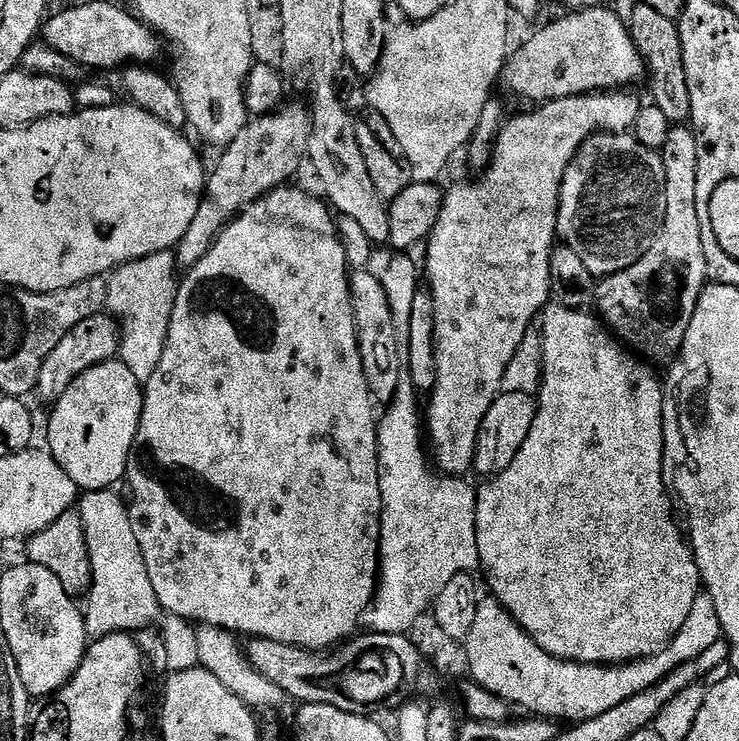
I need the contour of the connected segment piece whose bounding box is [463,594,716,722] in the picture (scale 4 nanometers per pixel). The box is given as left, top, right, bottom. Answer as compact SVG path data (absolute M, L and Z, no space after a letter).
M707 594L697 598L694 610L690 610L690 618L686 618L679 634L664 651L643 660L634 660L631 664L571 664L568 660L556 660L546 654L503 606L495 602L480 602L476 606L474 626L470 626L470 634L463 643L471 679L487 692L509 705L525 708L536 718L579 722L606 714L606 710L618 706L618 702L626 702L634 694L660 683L660 679L677 664L699 655L702 648L700 644L696 645L696 636L703 634L704 623L716 624L714 604Z

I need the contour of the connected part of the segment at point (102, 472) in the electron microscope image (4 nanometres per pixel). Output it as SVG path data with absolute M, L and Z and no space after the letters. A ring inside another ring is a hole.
M113 358L82 373L76 381L51 405L52 417L48 420L47 451L70 474L77 489L85 493L111 489L125 479L128 471L128 455L138 434L140 415L144 405L142 382L130 374L123 360Z

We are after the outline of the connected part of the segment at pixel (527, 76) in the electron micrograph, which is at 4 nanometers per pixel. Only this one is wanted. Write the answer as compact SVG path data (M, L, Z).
M607 6L598 8L582 8L569 11L568 16L540 28L516 53L509 55L504 61L502 81L516 96L532 102L547 102L580 96L584 92L607 92L609 90L624 90L635 82L639 76L645 75L646 69L640 52L634 46L632 36L620 21L619 15Z

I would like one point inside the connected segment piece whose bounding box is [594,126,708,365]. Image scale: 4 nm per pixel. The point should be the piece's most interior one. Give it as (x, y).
(648, 305)

